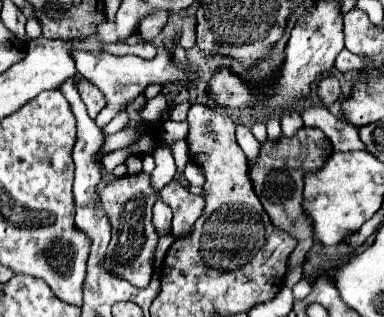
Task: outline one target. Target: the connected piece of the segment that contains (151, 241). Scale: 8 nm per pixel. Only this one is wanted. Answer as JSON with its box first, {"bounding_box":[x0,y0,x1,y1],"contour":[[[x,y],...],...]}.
{"bounding_box":[98,173,158,287],"contour":[[[138,173],[120,181],[110,181],[98,191],[98,199],[112,225],[112,239],[108,245],[110,251],[106,251],[106,267],[110,267],[114,275],[126,279],[134,287],[146,287],[154,273],[154,249],[158,243],[158,231],[152,225],[152,205],[156,201],[156,193],[150,187],[150,175]]]}

